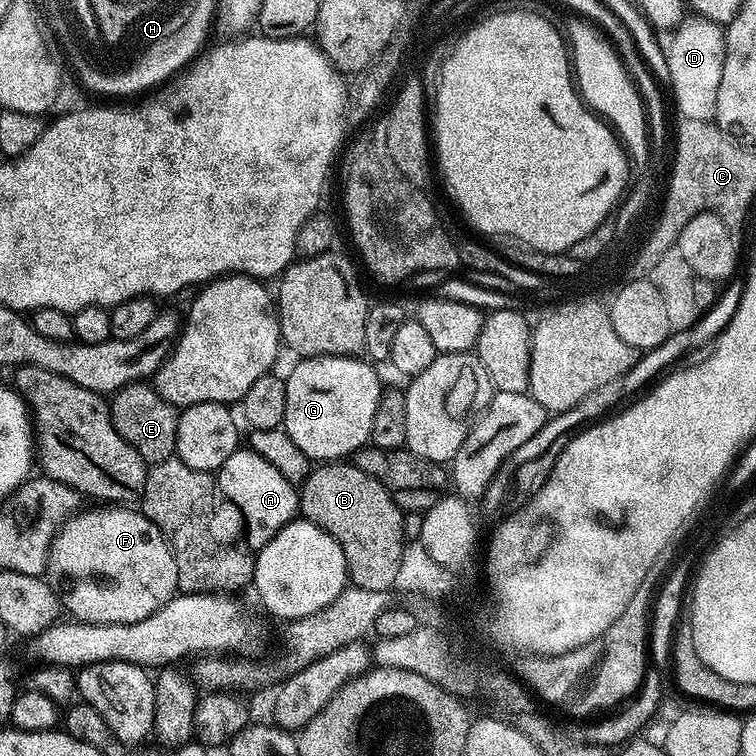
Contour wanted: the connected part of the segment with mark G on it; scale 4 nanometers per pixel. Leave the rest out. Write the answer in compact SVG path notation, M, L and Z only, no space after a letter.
M309 356L295 362L284 380L288 411L284 432L313 462L340 462L351 457L372 439L374 410L378 410L382 395L375 367L355 356Z

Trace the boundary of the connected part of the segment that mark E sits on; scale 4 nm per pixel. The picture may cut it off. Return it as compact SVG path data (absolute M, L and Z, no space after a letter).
M137 382L119 388L111 397L110 407L114 430L118 430L118 434L122 434L122 438L126 438L126 442L134 446L134 450L138 450L145 464L151 466L176 456L180 412L175 404L161 398L151 383Z

